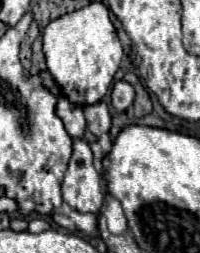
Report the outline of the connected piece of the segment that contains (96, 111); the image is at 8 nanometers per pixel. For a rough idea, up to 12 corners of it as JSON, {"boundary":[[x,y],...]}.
{"boundary":[[103,101],[85,105],[87,129],[95,137],[109,131],[111,115]]}

